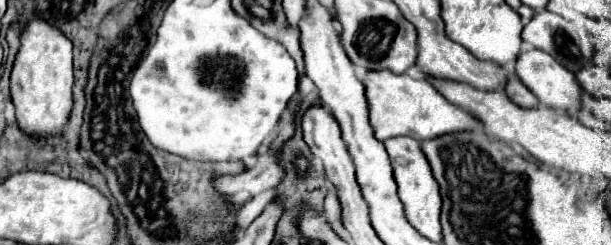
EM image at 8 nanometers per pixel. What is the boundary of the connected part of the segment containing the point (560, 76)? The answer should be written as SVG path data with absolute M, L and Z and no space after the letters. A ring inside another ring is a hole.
M536 48L522 50L520 58L516 58L516 76L534 92L534 96L542 104L566 114L572 114L576 108L580 108L580 88L574 74L564 70L564 66L560 66L558 62L554 62L550 54L544 54Z

